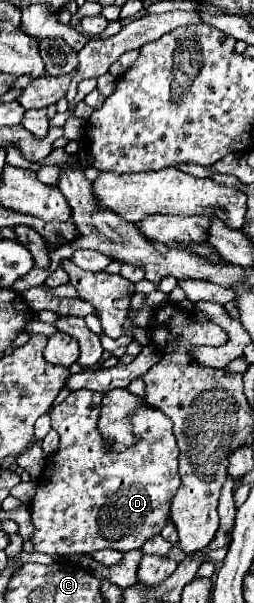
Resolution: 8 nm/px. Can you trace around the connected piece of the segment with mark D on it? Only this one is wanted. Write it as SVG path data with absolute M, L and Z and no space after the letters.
M75 391L71 393L61 405L51 409L51 427L59 433L61 445L37 481L35 497L29 503L29 511L33 517L35 533L31 537L35 551L47 555L71 555L71 553L85 553L91 555L97 549L117 549L117 551L131 551L141 549L143 543L159 535L161 529L171 519L171 499L175 491L179 491L181 479L177 473L177 457L179 449L175 443L175 435L171 431L171 419L153 407L141 407L131 423L133 433L141 435L141 441L125 453L105 453L101 445L101 437L97 431L97 417L99 417L99 403L103 393L97 391Z

